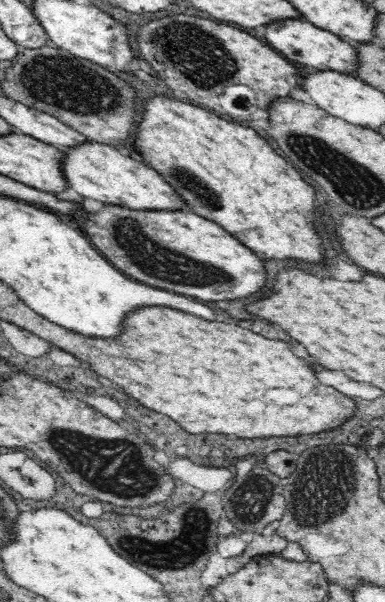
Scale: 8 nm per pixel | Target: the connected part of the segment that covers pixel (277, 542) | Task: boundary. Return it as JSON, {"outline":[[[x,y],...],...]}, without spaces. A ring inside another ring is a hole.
{"outline":[[[270,531],[264,534],[254,534],[252,541],[244,552],[236,558],[228,558],[228,572],[235,573],[246,565],[253,558],[261,555],[278,555],[284,548],[286,548],[287,540],[280,537],[280,535],[273,534]]]}

